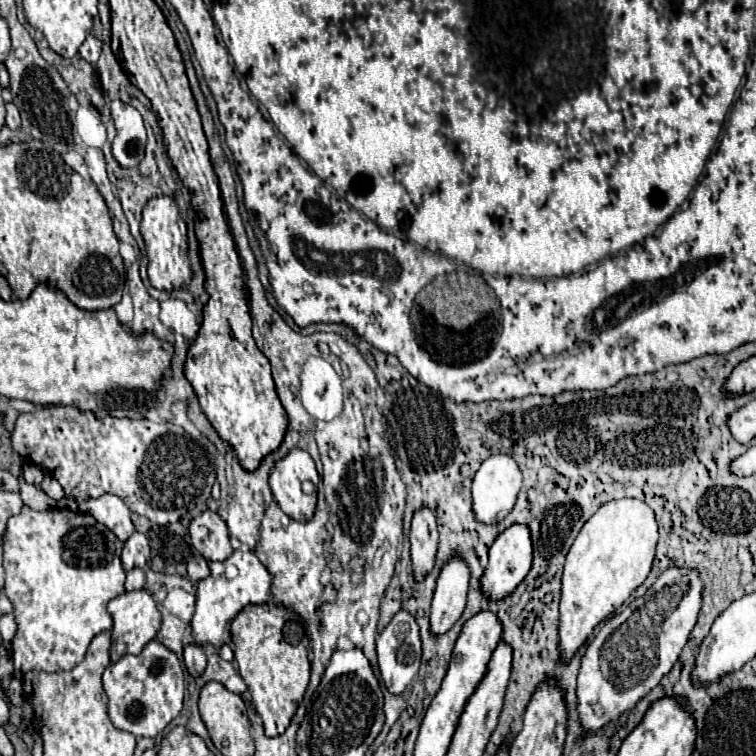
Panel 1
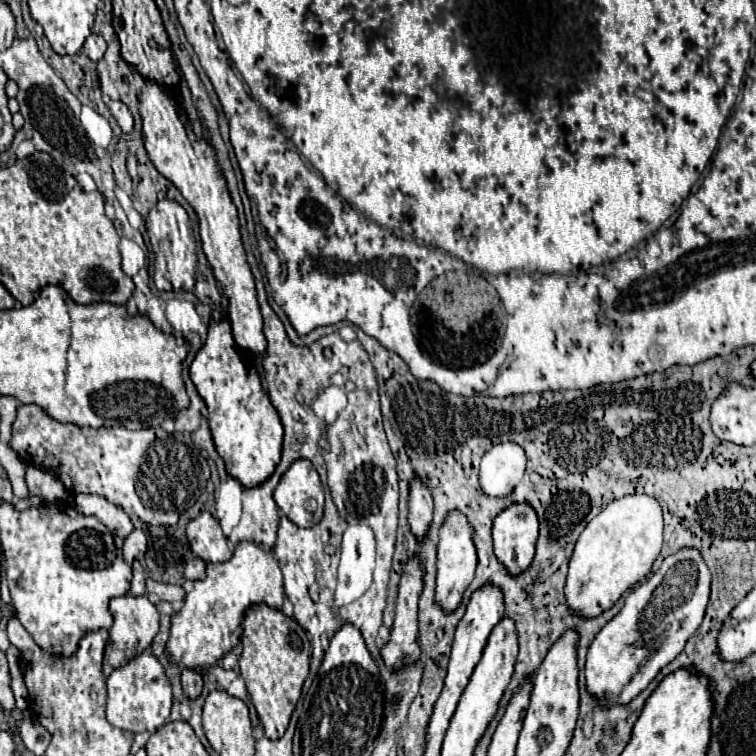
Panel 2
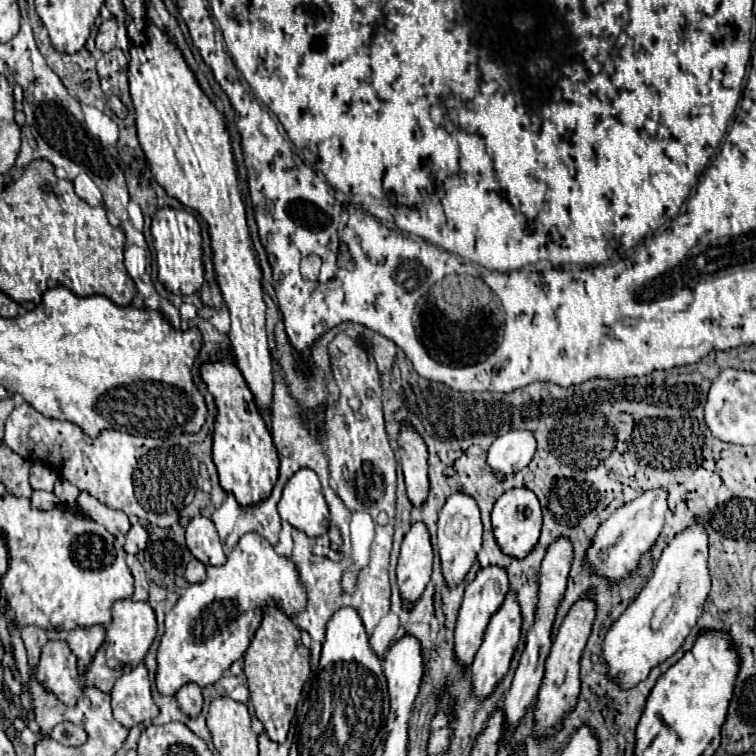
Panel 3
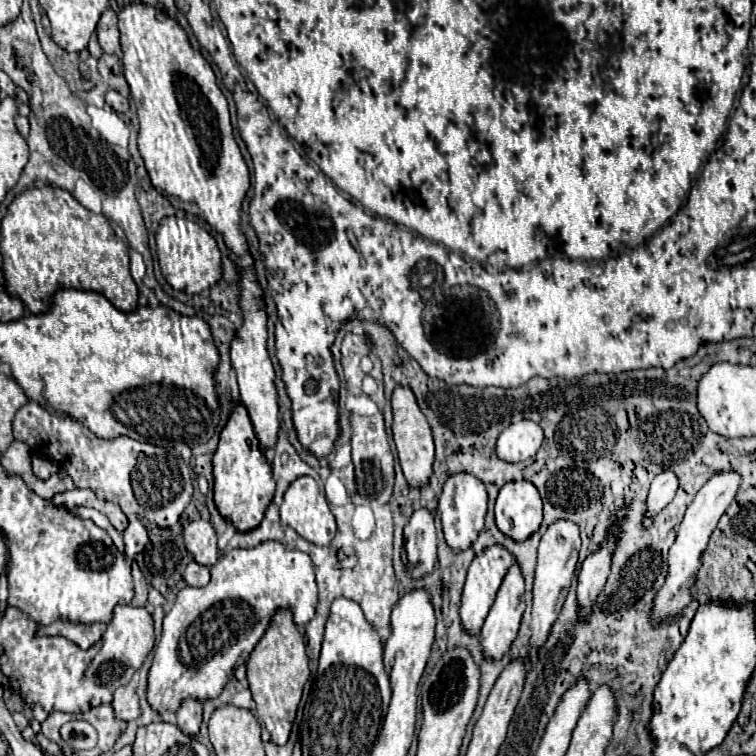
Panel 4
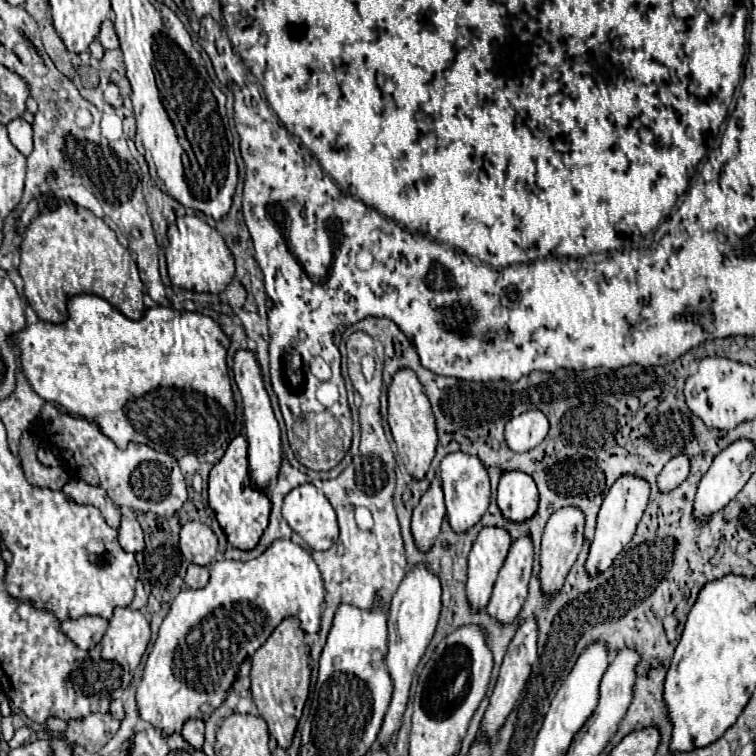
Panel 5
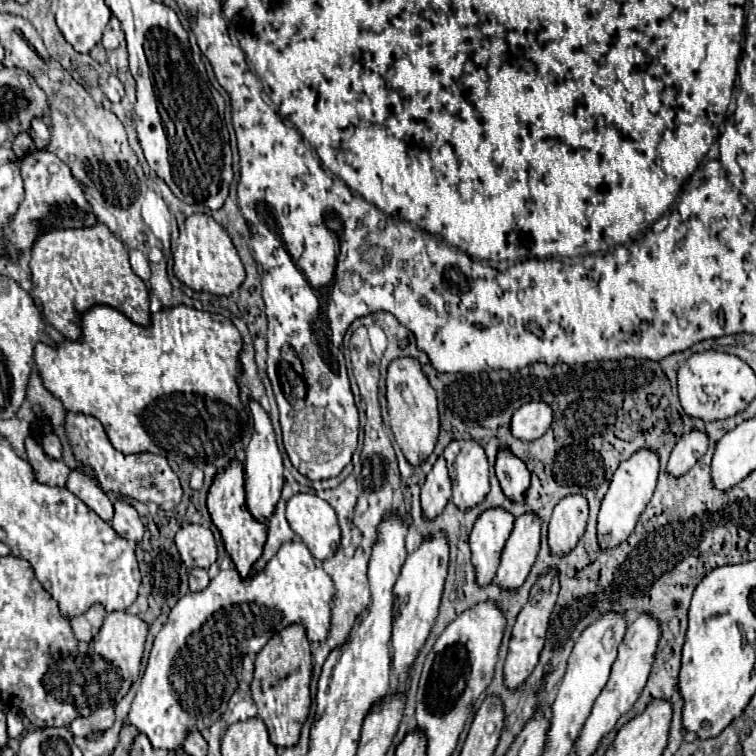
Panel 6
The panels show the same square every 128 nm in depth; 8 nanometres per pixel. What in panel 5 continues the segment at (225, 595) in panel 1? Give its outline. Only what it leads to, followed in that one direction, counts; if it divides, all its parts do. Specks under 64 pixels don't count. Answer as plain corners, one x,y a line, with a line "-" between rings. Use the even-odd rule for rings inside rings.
276,540
264,556
250,562
222,560
212,564
210,582
204,588
182,590
170,604
170,612
164,618
158,638
148,654
144,676
136,692
140,718
158,728
164,736
180,732
188,720
208,720
230,694
240,664
268,640
284,618
296,616
306,634
318,634
324,596
326,588
316,562
310,552
292,540

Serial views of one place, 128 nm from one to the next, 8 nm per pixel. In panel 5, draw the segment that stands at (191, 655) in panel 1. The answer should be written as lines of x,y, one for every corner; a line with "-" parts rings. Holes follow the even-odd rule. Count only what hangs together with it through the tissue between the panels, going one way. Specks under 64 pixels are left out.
188,720
182,728
182,738
196,750
202,750
204,744
204,722
202,720

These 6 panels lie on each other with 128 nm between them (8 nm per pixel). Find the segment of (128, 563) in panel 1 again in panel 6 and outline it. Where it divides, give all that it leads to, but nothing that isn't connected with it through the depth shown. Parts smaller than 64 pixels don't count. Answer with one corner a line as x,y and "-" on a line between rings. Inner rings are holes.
118,498
114,502
112,528
116,530
118,536
124,536
126,540
132,540
132,542
140,542
144,536
144,524
142,524
136,508
122,498

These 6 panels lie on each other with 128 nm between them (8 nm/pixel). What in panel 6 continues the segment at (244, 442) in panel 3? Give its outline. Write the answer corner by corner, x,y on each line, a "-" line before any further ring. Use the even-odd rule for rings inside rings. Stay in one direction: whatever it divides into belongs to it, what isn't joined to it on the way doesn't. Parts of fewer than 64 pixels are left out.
230,462
230,466
222,472
216,474
214,484
210,486
208,492
208,510
212,516
212,522
222,534
226,552
232,558
232,564
236,566
238,574
246,578
254,566
254,562
262,556
264,540
266,540
266,526
260,524
258,520
252,520
252,514
246,508
246,494
244,494
244,472
238,462

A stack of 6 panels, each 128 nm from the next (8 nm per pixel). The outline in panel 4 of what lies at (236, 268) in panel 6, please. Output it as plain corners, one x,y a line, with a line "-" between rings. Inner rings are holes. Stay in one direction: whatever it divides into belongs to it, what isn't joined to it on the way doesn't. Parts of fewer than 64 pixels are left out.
176,216
162,219
156,234
156,246
162,274
174,290
200,294
208,292
222,278
222,252
218,250
216,240
194,220

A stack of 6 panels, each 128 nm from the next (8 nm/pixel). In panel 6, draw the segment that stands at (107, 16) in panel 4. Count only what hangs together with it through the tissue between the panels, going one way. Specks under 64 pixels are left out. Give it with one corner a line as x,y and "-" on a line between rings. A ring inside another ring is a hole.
112,16
110,22
108,22
108,26
106,26
106,30
104,30
102,44
104,44
106,50
114,50
114,48
118,48
122,42
124,42
124,32
122,32
122,28
120,28
120,20
118,20
116,16

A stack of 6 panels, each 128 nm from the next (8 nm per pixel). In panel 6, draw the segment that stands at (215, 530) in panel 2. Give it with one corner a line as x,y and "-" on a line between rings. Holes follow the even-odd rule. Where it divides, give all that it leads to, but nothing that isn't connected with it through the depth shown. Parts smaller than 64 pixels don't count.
200,524
182,526
176,534
176,546
188,568
208,570
216,562
216,542
210,528

